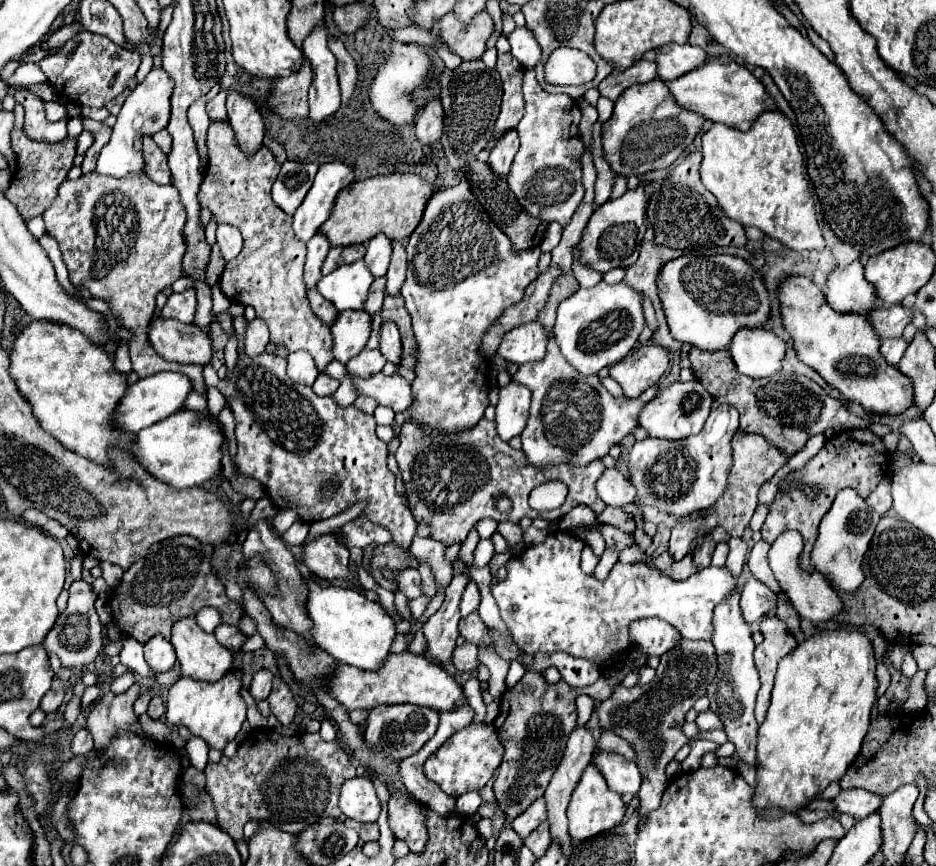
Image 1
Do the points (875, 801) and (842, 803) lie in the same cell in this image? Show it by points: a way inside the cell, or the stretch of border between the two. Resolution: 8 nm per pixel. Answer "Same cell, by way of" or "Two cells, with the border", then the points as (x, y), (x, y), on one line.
Same cell, by way of (865, 807)

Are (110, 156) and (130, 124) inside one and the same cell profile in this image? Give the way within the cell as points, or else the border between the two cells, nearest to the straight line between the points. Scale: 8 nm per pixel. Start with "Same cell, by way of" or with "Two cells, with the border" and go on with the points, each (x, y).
Same cell, by way of (116, 140)

